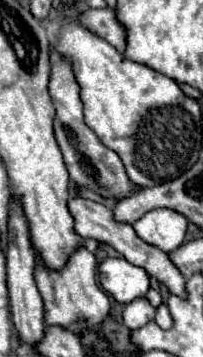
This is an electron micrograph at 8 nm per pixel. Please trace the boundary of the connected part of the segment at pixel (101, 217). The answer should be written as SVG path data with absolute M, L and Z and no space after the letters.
M70 198L68 202L70 206L70 214L74 218L74 230L78 230L78 234L82 234L82 238L94 238L94 240L100 240L100 242L106 242L110 244L114 250L118 250L128 262L144 268L150 276L158 278L160 282L164 282L168 286L168 290L176 296L184 296L184 284L186 284L186 278L176 270L176 266L168 260L166 252L158 250L156 246L150 246L146 242L142 242L142 238L136 236L134 228L130 224L120 224L120 222L114 222L112 220L112 210L100 202L94 202L94 200L88 200L88 198Z

